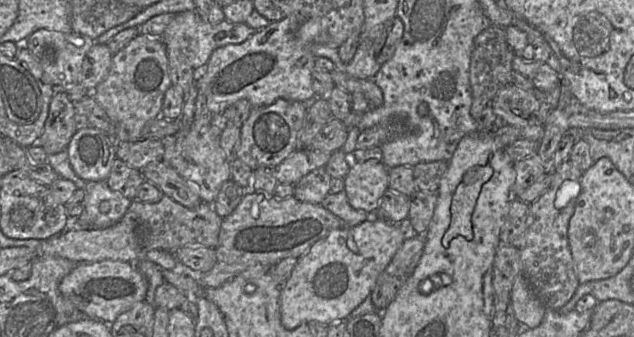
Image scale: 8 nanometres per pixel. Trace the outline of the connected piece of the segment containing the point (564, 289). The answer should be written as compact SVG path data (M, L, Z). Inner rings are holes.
M569 159L552 167L549 187L537 200L529 204L530 212L524 246L519 249L521 274L526 277L544 306L552 310L564 306L573 297L580 284L568 243L569 220L574 213L577 197L572 198L563 208L556 207L555 198L556 192L564 181L579 181L582 173L583 171L574 166Z

